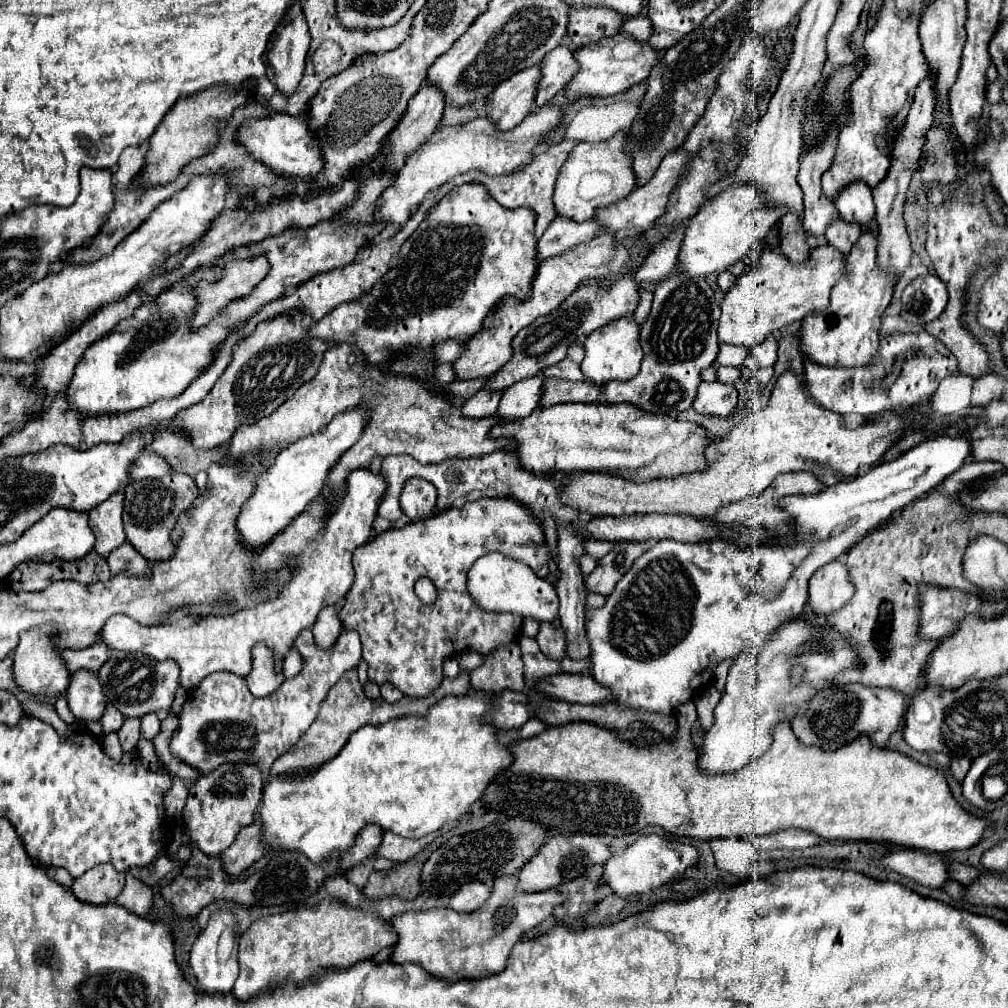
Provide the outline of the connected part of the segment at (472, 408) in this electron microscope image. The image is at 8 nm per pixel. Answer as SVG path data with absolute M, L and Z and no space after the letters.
M479 391L475 397L467 399L461 405L463 417L471 417L471 419L485 419L485 417L495 417L497 415L497 403L501 399L501 393L485 393Z

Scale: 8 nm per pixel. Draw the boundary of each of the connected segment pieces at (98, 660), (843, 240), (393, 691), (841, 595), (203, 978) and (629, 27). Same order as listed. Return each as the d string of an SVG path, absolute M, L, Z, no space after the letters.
M95 643L91 647L85 647L85 649L63 649L61 651L61 659L65 661L65 667L67 671L73 675L75 671L79 669L87 669L87 671L93 671L97 673L99 667L103 665L103 661L107 661L109 657L109 649L101 643Z
M837 219L829 225L825 237L831 247L835 247L839 253L847 255L857 245L857 241L861 237L861 229L859 229L859 225L851 225L851 223L845 223L843 219Z
M383 683L383 685L381 685L381 697L383 697L385 701L389 701L389 703L395 703L395 701L399 701L399 699L403 697L403 693L401 693L395 685Z
M841 559L817 569L809 579L809 605L817 615L827 617L841 609L853 597L853 585L847 579L847 567Z
M219 911L211 917L205 931L197 937L191 949L191 969L197 977L197 989L205 995L227 995L233 989L233 983L239 975L237 951L231 953L227 961L217 959L217 941L227 925L233 925L233 913Z
M643 15L639 17L629 17L625 23L623 23L623 31L629 33L633 39L637 41L647 41L651 37L651 21Z

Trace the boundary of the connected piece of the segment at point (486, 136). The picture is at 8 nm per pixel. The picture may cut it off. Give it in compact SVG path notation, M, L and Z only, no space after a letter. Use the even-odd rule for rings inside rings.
M541 107L537 113L531 113L527 115L515 129L511 131L497 131L495 125L487 119L473 119L465 125L457 125L457 127L439 127L431 139L427 143L423 143L405 163L405 167L397 173L395 181L381 193L381 197L377 199L377 205L375 205L375 213L373 213L373 221L375 223L385 223L385 227L393 227L393 229L401 229L413 215L413 207L421 205L423 197L431 191L431 189L437 189L441 187L443 183L455 179L457 175L463 175L471 169L477 169L485 175L507 175L523 165L527 165L533 157L533 147L541 141L541 137L555 125L559 125L561 121L561 111L557 107Z

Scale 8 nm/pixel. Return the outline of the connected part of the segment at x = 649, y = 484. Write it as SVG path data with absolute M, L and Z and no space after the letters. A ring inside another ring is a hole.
M787 371L777 379L767 407L745 415L745 419L733 427L727 437L713 441L707 447L707 471L679 475L673 479L651 479L645 483L635 483L633 479L607 473L579 473L563 481L559 499L593 517L683 513L709 519L719 507L731 501L759 495L779 473L809 471L813 465L825 463L845 477L855 477L861 465L881 461L883 453L901 437L905 425L897 413L899 409L885 411L859 429L845 429L841 415L815 405L805 393L805 387L797 381L795 373Z

